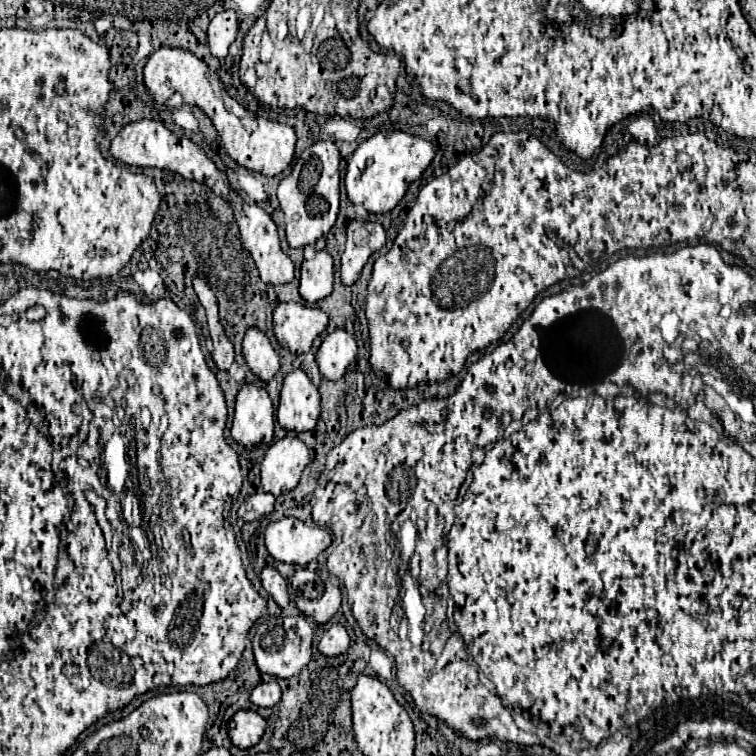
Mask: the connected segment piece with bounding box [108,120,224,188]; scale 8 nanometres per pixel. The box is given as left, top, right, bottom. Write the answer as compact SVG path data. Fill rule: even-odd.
M138 120L126 124L110 142L108 152L112 154L112 158L128 166L152 166L152 168L170 170L184 176L186 180L202 182L208 188L214 188L224 178L224 174L214 166L214 162L192 140L188 140L186 136L172 134L170 130L166 130L162 122L156 120Z

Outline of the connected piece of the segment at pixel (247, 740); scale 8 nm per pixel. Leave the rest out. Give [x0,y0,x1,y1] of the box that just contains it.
[228,710,266,750]

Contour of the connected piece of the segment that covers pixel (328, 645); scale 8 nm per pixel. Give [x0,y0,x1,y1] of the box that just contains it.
[318,624,350,656]

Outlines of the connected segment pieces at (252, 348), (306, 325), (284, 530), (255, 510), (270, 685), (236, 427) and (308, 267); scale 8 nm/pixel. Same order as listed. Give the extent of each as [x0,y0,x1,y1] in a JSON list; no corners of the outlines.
[[242,328,280,382],[274,302,328,354],[264,518,332,566],[238,490,274,522],[250,680,282,708],[230,384,274,446],[300,250,334,304]]

